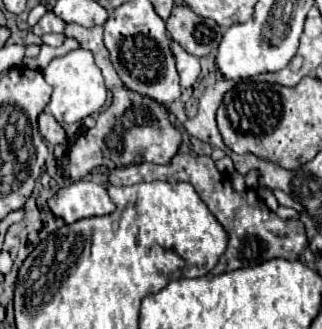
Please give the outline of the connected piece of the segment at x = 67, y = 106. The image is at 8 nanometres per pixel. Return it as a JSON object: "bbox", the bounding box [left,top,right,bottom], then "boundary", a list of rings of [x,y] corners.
{"bbox":[44,48,106,124],"boundary":[[[78,48],[68,52],[66,56],[54,58],[44,70],[44,78],[48,84],[52,84],[52,98],[48,102],[50,114],[60,122],[60,124],[72,124],[80,122],[86,116],[98,112],[104,102],[106,102],[106,86],[100,68],[94,64],[94,56],[90,50]]]}

